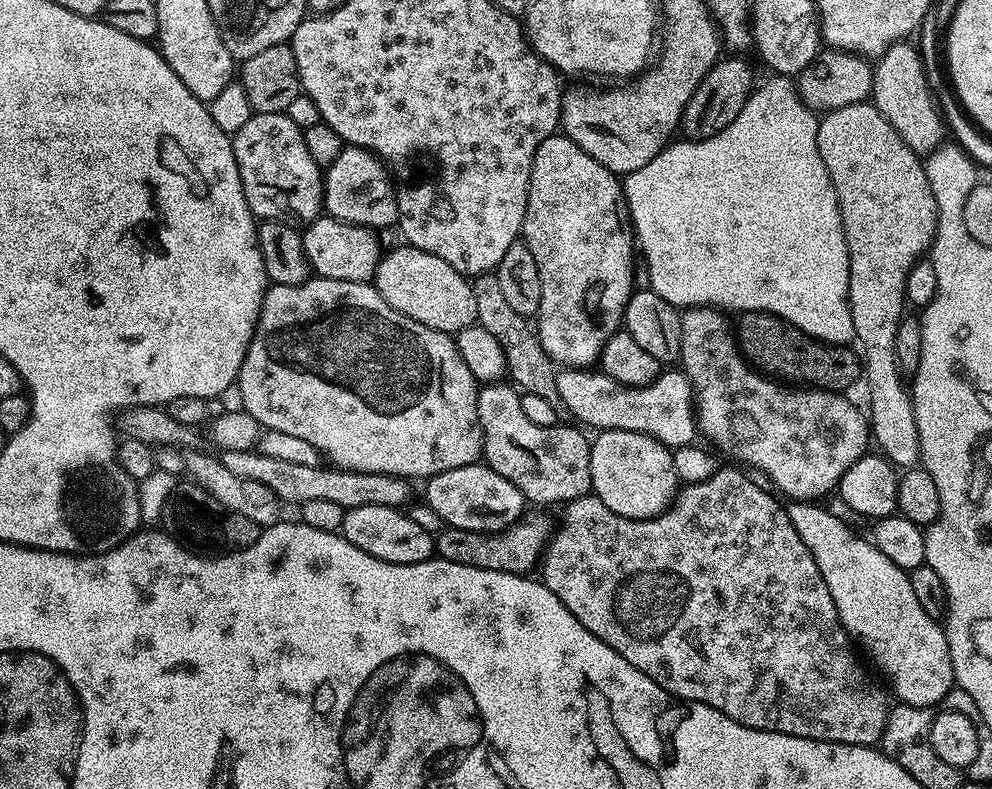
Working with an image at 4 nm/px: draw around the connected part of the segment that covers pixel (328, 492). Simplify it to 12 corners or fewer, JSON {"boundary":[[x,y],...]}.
{"boundary":[[263,450],[225,451],[238,478],[262,482],[285,505],[327,498],[345,510],[401,509],[403,476],[298,466]]}

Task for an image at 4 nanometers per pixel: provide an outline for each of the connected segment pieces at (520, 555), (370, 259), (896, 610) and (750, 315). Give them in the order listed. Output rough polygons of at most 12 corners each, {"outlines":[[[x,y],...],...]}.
{"outlines":[[[517,520],[488,535],[445,526],[434,552],[462,566],[528,574],[553,528]],[[321,214],[302,232],[322,280],[369,283],[379,235]],[[793,500],[842,626],[895,699],[954,687],[948,634],[909,573],[827,507]],[[768,312],[734,324],[755,372],[792,386],[849,391],[847,347]]]}

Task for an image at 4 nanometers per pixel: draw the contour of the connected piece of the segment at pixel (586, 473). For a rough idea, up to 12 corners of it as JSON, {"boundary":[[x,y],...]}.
{"boundary":[[511,383],[478,391],[483,463],[525,501],[592,492],[589,437],[537,426]]}

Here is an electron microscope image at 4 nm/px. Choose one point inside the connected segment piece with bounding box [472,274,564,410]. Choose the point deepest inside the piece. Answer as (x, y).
(532, 371)

